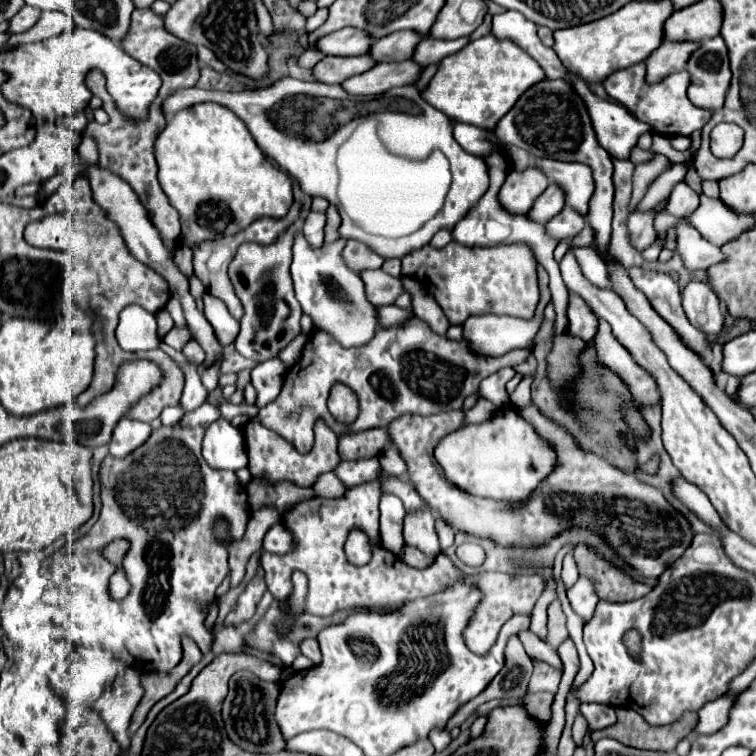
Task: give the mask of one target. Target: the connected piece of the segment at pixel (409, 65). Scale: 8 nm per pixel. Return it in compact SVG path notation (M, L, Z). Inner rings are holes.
M413 60L405 62L391 62L391 64L375 64L371 70L351 76L341 86L345 92L359 96L359 94L383 94L393 86L415 84L419 80L419 66Z

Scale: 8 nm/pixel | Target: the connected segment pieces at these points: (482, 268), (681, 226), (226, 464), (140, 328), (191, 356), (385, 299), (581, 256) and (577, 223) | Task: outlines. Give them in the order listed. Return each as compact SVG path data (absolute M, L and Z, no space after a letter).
M451 242L441 250L425 246L403 258L403 276L421 280L451 324L463 324L469 316L479 314L505 314L527 320L535 314L541 298L535 258L525 244L467 248Z
M681 218L677 224L677 254L683 260L683 266L689 272L705 270L711 264L723 260L723 254L717 246L713 246L707 238L703 238L687 218Z
M215 420L203 440L203 458L211 468L221 470L239 470L247 466L247 450L245 440L239 428L235 428L229 420Z
M129 304L119 314L119 326L115 330L119 346L127 352L153 350L159 346L155 316L137 304Z
M189 340L181 352L183 352L183 356L187 358L187 362L191 362L191 364L201 364L203 358L205 358L203 348L201 348L195 340Z
M367 270L367 272L361 272L361 278L365 282L367 298L373 304L377 304L377 306L395 304L395 300L405 292L403 282L399 278L389 276L383 270Z
M583 246L583 250L589 250L589 254L585 252L573 252L581 270L583 270L583 276L591 282L591 284L599 284L599 288L607 288L609 286L609 280L607 280L607 266L605 262L599 258L597 252L591 252L591 246Z
M565 206L557 216L553 216L549 222L547 222L547 232L551 232L551 236L557 236L559 238L573 238L577 236L585 226L585 220L583 216L579 216L573 208Z

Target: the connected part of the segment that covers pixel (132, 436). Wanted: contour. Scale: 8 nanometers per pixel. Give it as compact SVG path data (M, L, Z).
M131 418L119 420L109 444L111 456L117 456L117 458L127 456L135 448L139 448L149 438L149 434L151 434L151 426L147 422L139 422Z

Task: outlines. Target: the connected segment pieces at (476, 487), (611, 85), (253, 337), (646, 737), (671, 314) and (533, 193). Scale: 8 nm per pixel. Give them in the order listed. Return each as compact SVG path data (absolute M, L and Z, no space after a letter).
M511 404L499 408L481 424L461 426L443 436L433 454L441 464L445 478L463 492L509 504L521 504L527 500L527 496L531 496L539 482L547 478L557 464L553 444L543 438Z
M645 62L629 66L625 70L619 70L615 74L611 74L603 86L607 90L607 94L615 100L619 100L623 106L627 106L635 118L639 118L641 122L647 122L653 126L655 132L665 134L665 136L675 136L675 134L683 134L683 136L691 136L691 132L703 128L709 118L711 112L705 112L697 106L693 106L687 100L687 86L689 86L689 72L675 72L667 78L663 78L657 84L647 84L645 82L646 66Z
M291 224L291 228L285 228L283 234L279 234L277 240L267 246L245 242L239 246L233 262L229 264L229 278L245 308L235 348L241 356L249 360L265 362L269 358L275 358L279 350L301 332L299 328L301 308L299 302L295 300L293 284L289 276L291 246L295 232L297 226Z
M617 708L617 722L603 728L603 736L615 738L633 748L645 750L673 750L677 742L695 728L697 712L685 712L679 720L667 726L649 726L635 710Z
M631 268L629 276L633 284L649 298L651 306L655 312L673 326L675 332L679 332L681 340L695 350L699 356L703 356L703 350L707 348L705 334L699 332L697 328L691 326L687 320L683 306L681 306L681 292L675 280L669 274L659 274L659 272L647 272L641 268Z
M529 166L525 172L511 170L497 200L511 214L525 214L549 184L551 182L535 166Z

